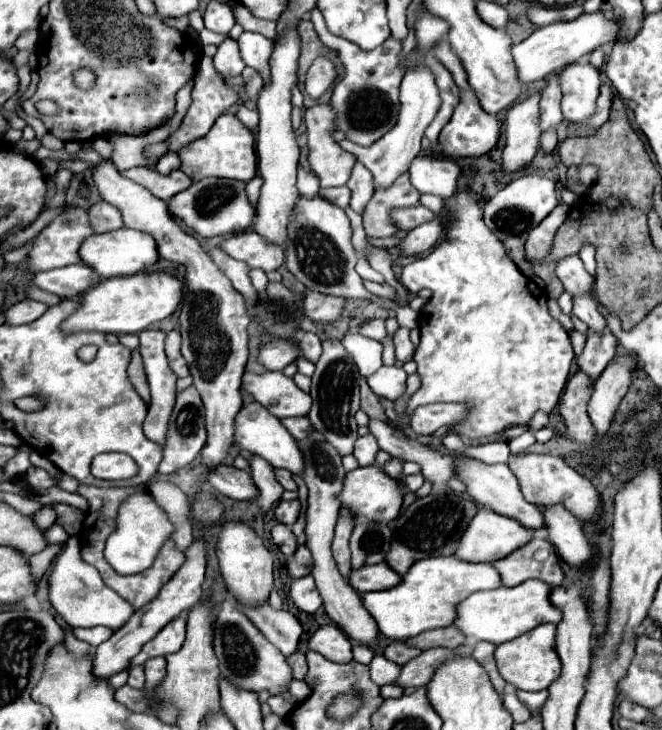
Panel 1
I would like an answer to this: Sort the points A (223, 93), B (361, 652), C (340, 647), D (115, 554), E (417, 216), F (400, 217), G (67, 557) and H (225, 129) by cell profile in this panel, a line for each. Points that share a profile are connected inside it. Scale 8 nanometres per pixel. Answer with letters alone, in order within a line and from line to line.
A
B
C
D
E F
G
H

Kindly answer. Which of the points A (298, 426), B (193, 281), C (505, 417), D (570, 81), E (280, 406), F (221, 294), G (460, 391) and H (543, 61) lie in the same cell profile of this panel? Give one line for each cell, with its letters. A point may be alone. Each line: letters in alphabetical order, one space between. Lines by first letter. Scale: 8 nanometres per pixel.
A
B F
C G
D
E
H

